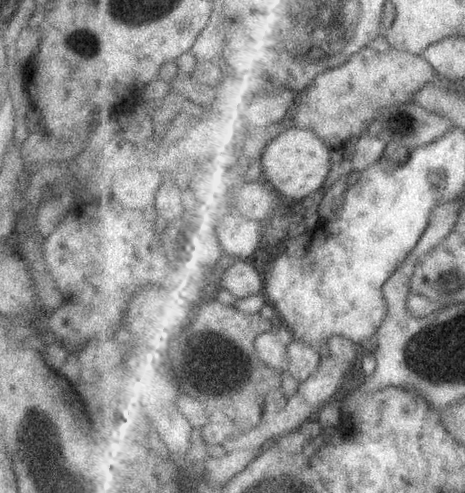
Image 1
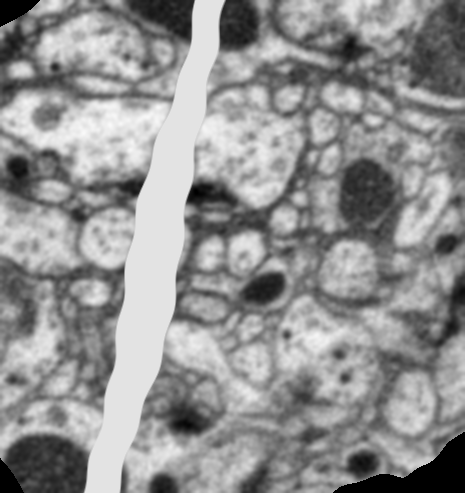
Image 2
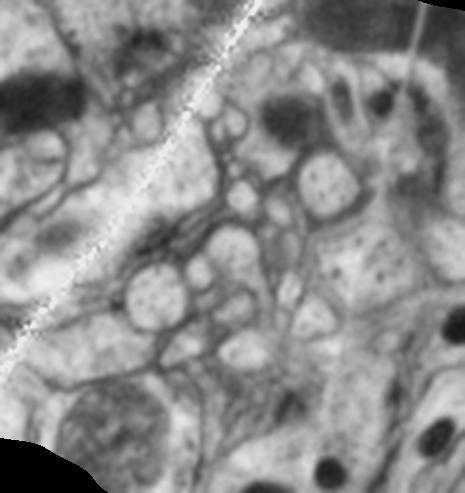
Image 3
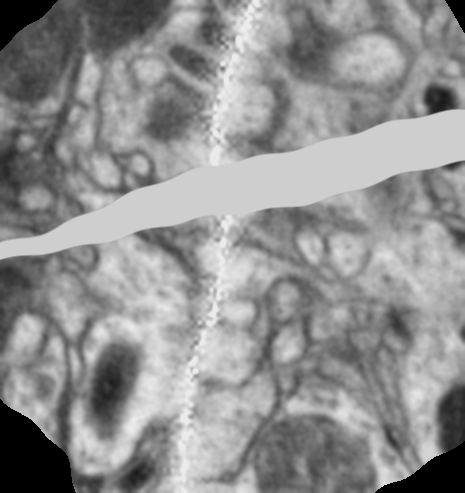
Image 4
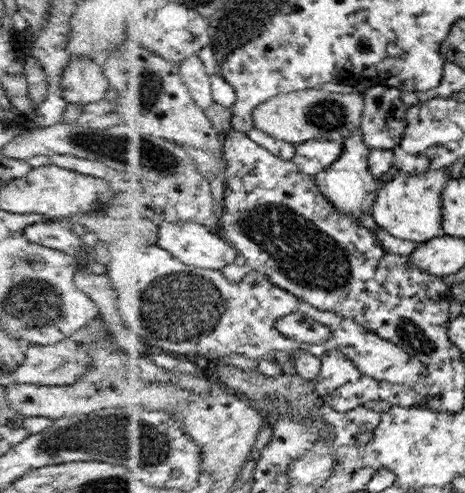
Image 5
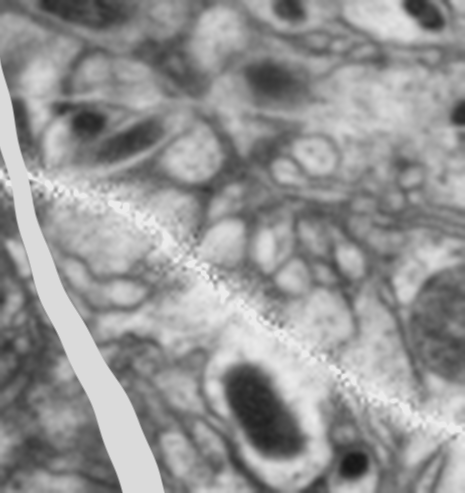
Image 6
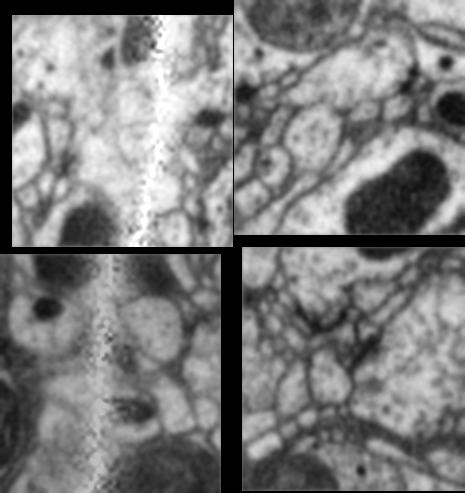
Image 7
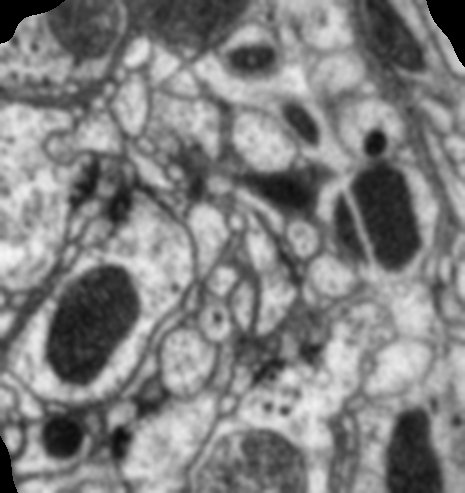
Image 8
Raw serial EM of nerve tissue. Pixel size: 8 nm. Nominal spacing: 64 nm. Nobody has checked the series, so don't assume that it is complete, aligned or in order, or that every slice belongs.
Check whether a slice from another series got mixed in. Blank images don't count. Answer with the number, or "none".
5

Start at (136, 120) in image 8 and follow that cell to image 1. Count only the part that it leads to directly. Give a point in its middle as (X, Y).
(305, 359)

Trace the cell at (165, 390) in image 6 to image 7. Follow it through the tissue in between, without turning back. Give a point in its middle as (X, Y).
(367, 296)

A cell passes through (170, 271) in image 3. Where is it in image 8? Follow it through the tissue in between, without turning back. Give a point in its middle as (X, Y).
(186, 361)

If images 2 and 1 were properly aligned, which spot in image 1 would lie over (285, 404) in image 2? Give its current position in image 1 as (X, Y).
(84, 191)

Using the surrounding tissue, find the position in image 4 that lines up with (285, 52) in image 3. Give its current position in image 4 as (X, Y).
(114, 75)

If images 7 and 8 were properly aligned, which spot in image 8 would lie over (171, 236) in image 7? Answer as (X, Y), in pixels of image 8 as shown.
(305, 235)

